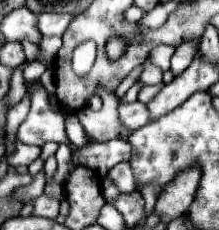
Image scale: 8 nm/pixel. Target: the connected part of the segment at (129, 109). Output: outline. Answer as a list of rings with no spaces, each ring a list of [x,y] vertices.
[[[132,102],[132,104],[120,104],[120,120],[126,128],[130,130],[138,130],[140,126],[148,124],[152,118],[150,118],[150,112],[148,112],[148,106],[142,104],[142,102]]]

